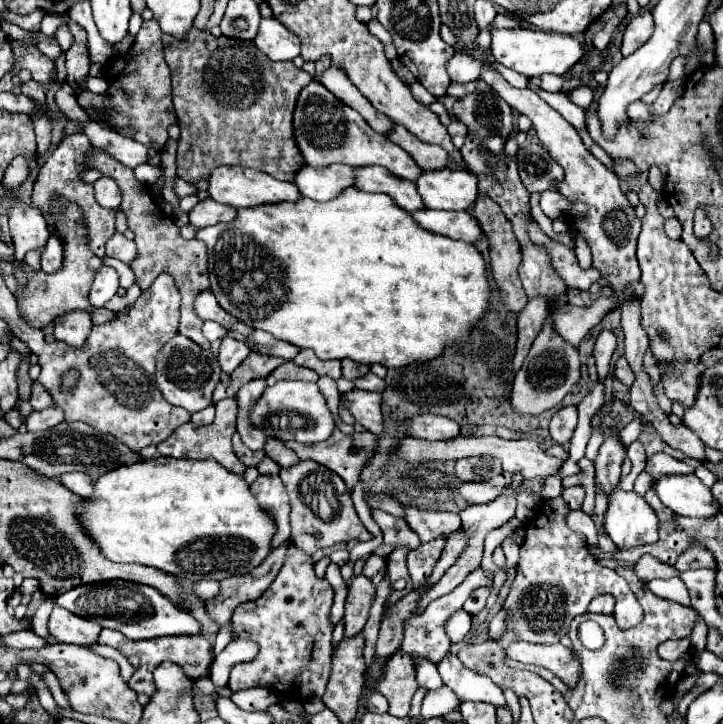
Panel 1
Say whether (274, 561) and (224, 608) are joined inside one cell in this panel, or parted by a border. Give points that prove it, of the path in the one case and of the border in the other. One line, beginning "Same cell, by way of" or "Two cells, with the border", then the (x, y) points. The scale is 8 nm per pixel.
Same cell, by way of (272, 573), (259, 583)

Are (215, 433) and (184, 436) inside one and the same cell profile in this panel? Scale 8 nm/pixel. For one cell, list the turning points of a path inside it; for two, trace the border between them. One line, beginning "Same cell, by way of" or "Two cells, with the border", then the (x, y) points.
Same cell, by way of (200, 437)

